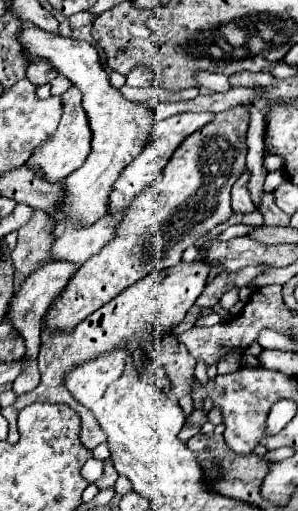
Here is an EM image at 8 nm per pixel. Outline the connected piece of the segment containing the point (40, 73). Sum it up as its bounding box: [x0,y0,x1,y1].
[27,60,57,86]

